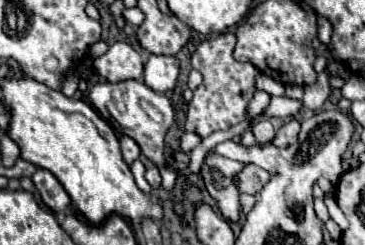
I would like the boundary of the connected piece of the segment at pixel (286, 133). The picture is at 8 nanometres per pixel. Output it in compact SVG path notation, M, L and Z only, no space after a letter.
M292 119L289 124L285 124L283 128L279 128L277 134L275 134L275 138L271 142L267 142L267 144L273 144L273 146L278 148L285 148L294 144L298 140L300 129L301 123L299 120Z

